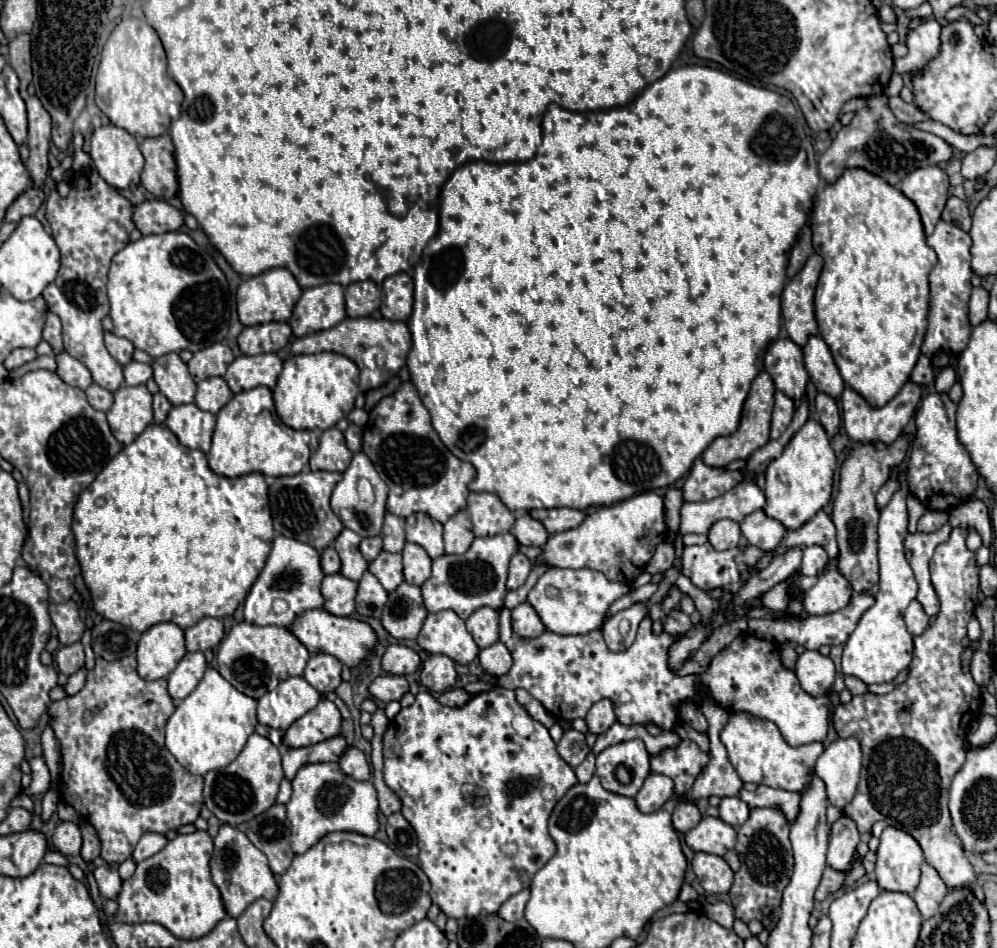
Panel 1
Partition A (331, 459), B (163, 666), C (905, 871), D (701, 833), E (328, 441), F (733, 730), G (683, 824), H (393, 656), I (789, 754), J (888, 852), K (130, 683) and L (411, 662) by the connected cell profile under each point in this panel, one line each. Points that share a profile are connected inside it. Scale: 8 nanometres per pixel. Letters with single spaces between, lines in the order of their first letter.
A E
B
C J
D
F I
G
H L
K

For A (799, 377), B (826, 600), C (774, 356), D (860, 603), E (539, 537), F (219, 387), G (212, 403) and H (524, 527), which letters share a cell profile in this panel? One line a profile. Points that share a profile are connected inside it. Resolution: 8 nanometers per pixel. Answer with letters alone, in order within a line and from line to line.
A C
B
D
E H
F G

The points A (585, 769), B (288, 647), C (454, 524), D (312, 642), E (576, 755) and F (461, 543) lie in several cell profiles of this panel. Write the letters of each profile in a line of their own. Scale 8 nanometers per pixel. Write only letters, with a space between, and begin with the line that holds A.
A
B
C F
D
E

